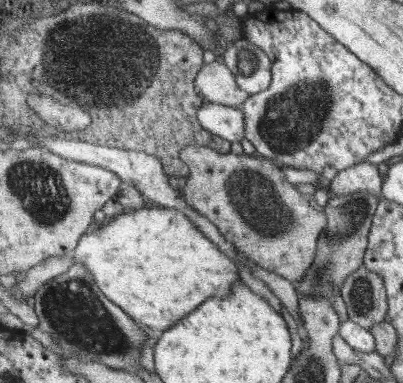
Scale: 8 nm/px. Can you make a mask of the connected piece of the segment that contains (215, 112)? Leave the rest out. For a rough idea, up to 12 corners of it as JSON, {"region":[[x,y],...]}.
{"region":[[208,102],[198,121],[217,139],[246,138],[241,108]]}

